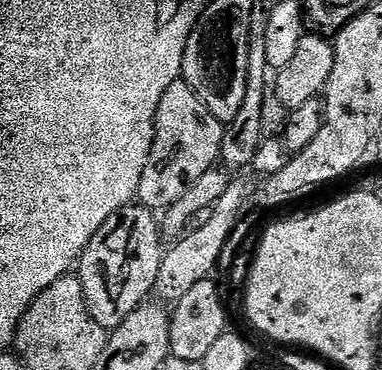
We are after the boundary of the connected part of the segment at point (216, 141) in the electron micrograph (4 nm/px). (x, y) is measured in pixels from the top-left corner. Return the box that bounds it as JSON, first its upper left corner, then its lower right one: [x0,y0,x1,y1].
[137,80,223,212]

